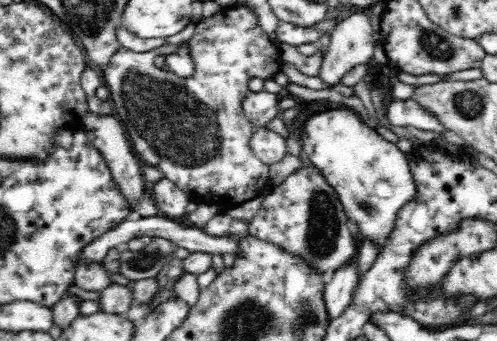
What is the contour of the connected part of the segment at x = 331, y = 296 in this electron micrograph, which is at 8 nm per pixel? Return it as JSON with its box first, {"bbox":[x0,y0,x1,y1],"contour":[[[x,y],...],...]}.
{"bbox":[323,262,358,323],"contour":[[[351,262],[340,270],[333,272],[331,281],[324,285],[323,300],[327,308],[327,323],[338,318],[351,303],[353,289],[358,285],[357,264]]]}

